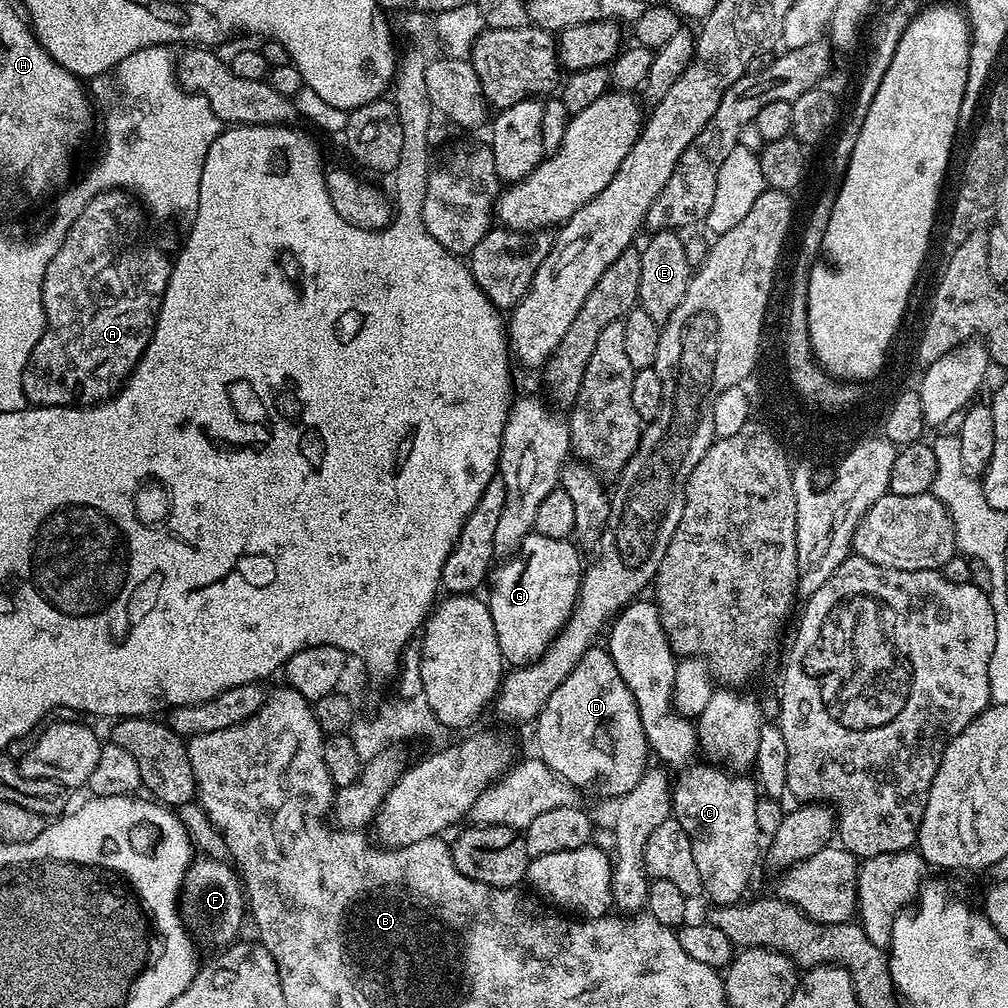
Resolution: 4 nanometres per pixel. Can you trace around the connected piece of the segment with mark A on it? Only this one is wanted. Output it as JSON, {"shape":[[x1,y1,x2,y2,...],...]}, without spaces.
{"shape":[[109,190,100,192,78,214,78,218,64,235,64,241,58,246,54,258,50,258,50,266,46,268,44,281,42,282,42,306,44,307,44,333,34,346,34,350,28,359,28,365,24,371,22,386,24,387,24,398,32,406,91,406,99,404,115,396,120,390,121,384,132,375,136,369,137,362,142,358,150,338,154,334,154,326,158,318,158,310,162,306,162,298,166,294,166,286,170,282,172,273,171,255,167,256,156,244,132,244,140,236,140,223,146,220,146,212,143,207,129,193,123,190]]}

